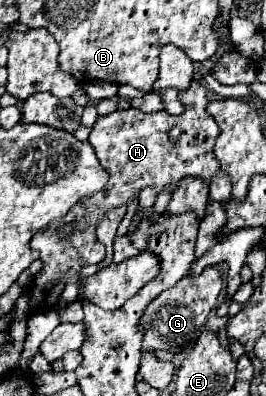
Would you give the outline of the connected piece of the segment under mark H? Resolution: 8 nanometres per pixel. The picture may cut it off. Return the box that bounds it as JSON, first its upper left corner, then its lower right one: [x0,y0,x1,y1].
[25,80,221,318]

